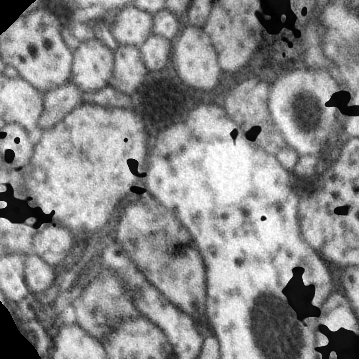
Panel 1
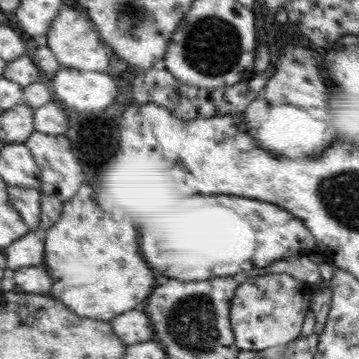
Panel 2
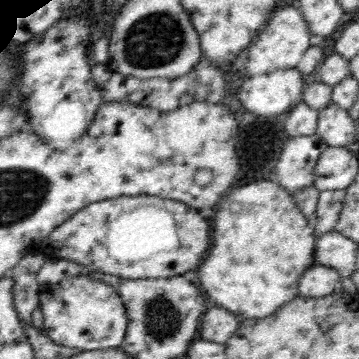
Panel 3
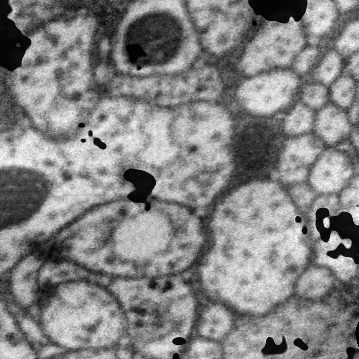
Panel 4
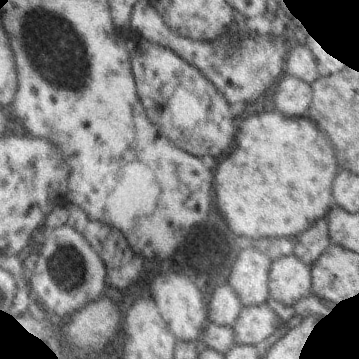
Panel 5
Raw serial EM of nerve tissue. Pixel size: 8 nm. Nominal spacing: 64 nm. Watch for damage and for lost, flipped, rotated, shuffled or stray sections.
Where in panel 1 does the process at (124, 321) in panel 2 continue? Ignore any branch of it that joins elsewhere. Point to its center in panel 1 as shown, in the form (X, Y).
(51, 243)

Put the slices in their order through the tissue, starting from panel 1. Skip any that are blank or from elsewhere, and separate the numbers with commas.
1, 5, 4, 3, 2

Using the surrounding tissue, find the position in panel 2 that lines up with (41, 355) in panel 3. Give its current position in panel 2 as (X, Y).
(307, 352)

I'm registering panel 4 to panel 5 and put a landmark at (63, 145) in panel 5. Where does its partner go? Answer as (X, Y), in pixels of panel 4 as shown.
(60, 131)

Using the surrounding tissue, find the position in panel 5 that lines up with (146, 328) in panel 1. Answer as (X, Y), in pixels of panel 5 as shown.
(185, 23)

